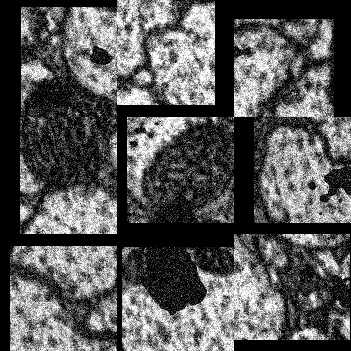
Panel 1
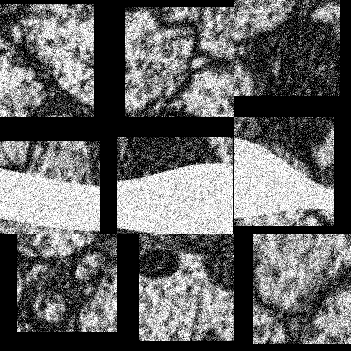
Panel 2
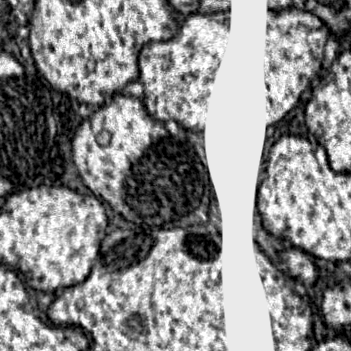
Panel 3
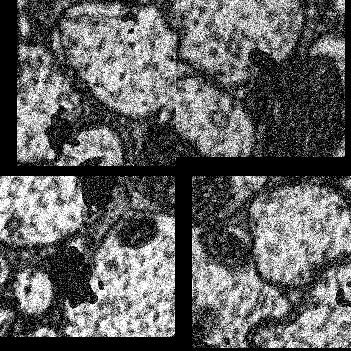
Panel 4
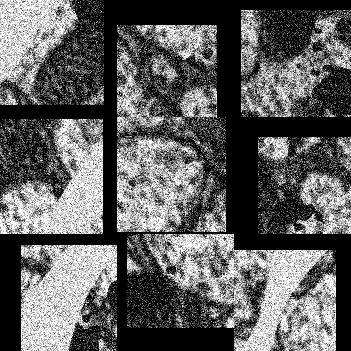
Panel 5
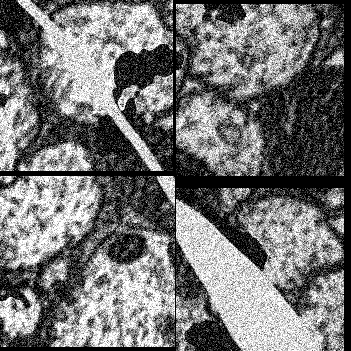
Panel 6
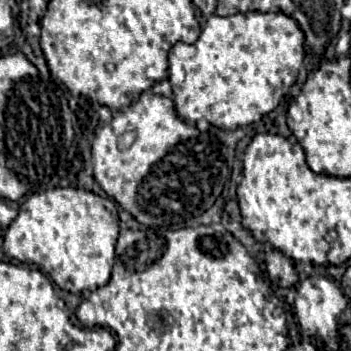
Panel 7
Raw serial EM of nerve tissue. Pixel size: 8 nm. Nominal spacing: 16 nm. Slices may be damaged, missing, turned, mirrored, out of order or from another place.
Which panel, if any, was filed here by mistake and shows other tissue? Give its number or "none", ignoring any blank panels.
none

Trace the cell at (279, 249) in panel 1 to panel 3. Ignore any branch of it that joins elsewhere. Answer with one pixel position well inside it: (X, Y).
(301, 265)

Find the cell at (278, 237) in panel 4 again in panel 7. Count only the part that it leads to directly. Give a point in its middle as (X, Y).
(71, 234)

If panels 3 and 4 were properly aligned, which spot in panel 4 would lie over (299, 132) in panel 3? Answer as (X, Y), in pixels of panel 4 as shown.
(89, 122)

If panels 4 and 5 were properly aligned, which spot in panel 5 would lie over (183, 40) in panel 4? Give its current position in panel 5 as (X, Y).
(249, 300)

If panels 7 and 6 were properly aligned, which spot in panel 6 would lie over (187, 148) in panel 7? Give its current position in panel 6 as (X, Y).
(163, 140)

